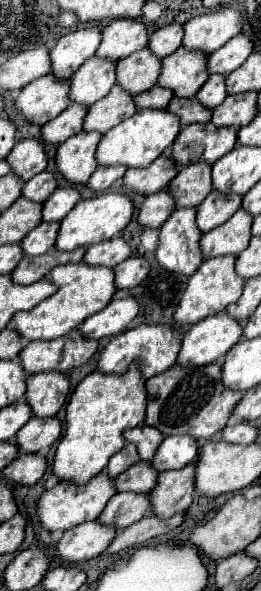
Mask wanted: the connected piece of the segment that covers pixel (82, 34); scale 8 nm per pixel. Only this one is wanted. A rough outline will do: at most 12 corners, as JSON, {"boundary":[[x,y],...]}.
{"boundary":[[98,27],[62,35],[52,75],[68,81],[100,45]]}

